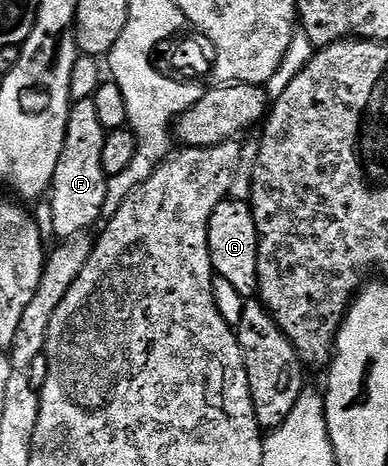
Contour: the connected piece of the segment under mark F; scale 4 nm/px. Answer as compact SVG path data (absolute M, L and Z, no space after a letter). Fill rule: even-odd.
M79 100L70 107L63 154L59 154L59 166L55 166L51 195L48 197L49 212L53 215L53 232L61 240L88 233L89 227L102 219L103 202L109 189L103 170L103 142L106 135L107 130L103 122L99 122L93 100Z

